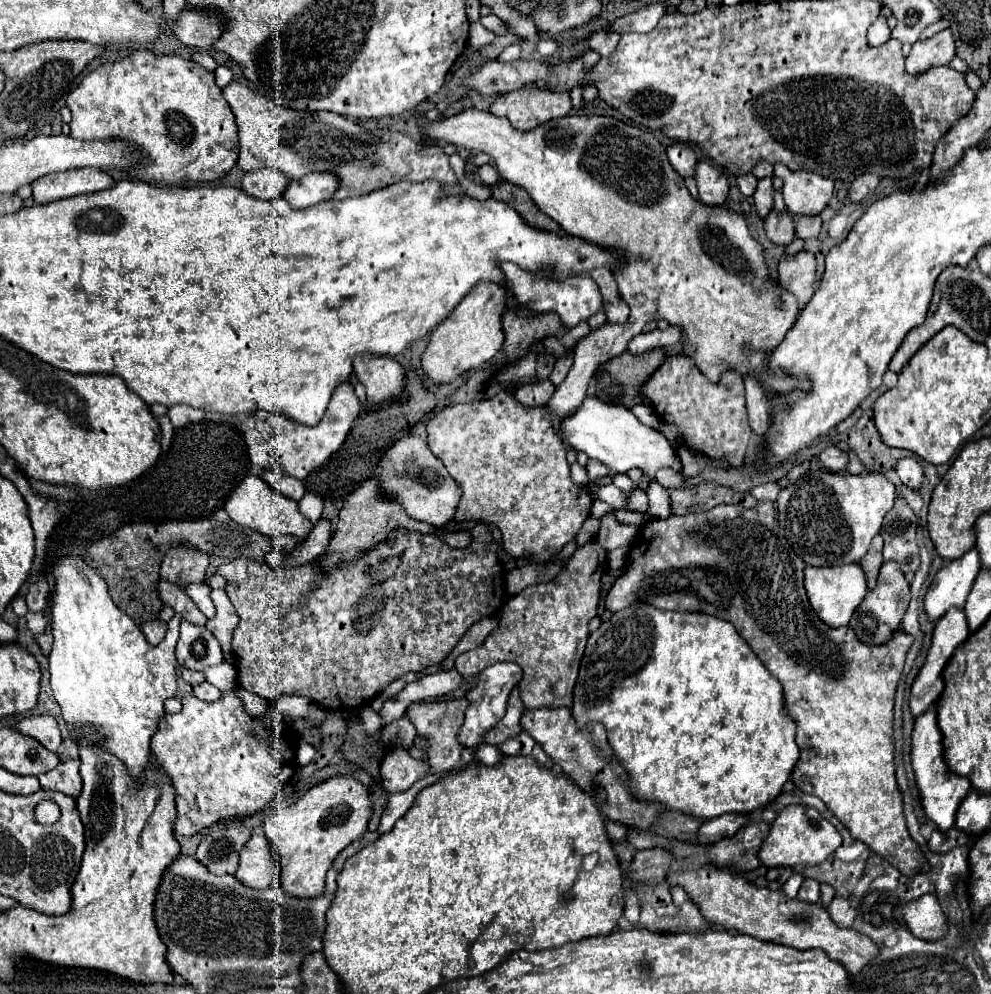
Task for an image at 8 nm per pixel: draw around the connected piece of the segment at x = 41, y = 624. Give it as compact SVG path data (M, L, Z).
M29 612L25 618L27 618L27 628L29 628L33 634L43 634L43 632L45 632L47 618L43 616L43 612Z

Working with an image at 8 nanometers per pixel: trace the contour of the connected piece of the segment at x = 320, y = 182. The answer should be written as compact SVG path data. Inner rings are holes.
M311 172L299 180L293 180L289 184L289 190L285 190L285 200L289 206L301 210L315 206L319 202L331 200L335 190L339 188L339 176L333 172Z

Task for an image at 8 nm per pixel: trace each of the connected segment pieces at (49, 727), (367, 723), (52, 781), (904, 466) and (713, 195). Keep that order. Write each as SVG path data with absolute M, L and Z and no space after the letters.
M33 716L25 718L15 726L19 732L33 736L51 752L57 752L61 746L61 732L53 716Z
M365 706L361 710L361 720L363 720L363 726L365 726L367 734L379 734L383 730L383 722L381 722L379 714L371 706Z
M79 760L61 762L49 774L39 776L43 790L57 790L67 796L77 798L81 794L81 776L79 776Z
M901 458L895 462L895 472L901 478L903 484L907 484L909 488L919 488L923 482L923 468L919 466L919 462L915 458Z
M699 162L695 166L695 182L699 190L699 200L709 206L721 206L727 198L729 184L721 170L707 162Z

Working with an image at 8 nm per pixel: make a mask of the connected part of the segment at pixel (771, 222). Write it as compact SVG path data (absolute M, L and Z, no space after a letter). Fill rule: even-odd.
M771 210L769 216L765 218L765 234L777 246L789 246L795 238L793 216L789 212L787 214L777 214L777 212Z

